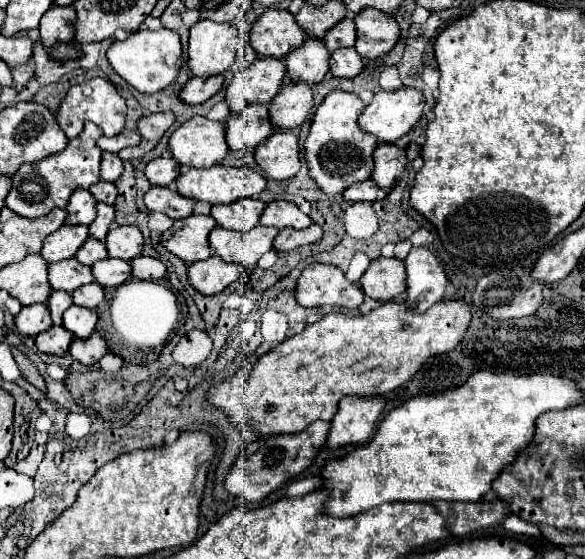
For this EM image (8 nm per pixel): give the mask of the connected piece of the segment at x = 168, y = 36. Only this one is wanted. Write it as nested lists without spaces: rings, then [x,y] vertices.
[[[160,28],[156,32],[152,30],[138,30],[134,34],[130,34],[126,40],[116,40],[108,52],[108,62],[112,64],[112,68],[138,92],[142,94],[156,94],[158,90],[168,88],[174,78],[180,72],[182,66],[182,46],[180,46],[180,38],[176,32]]]

